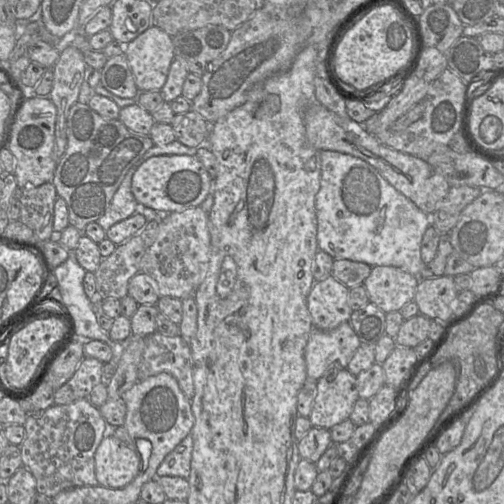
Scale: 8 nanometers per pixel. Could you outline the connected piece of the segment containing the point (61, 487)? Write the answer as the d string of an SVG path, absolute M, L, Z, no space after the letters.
M88 398L79 399L65 405L54 404L40 412L28 412L23 426L26 435L19 445L22 465L35 477L37 493L53 498L66 489L98 485L95 475L94 454L111 428L101 415L99 407L93 405Z

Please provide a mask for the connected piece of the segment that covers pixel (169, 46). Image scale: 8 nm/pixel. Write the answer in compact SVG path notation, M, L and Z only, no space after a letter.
M153 25L126 47L126 59L140 92L160 91L174 58L172 38Z

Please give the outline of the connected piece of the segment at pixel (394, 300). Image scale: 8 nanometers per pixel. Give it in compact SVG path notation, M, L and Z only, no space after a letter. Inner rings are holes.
M375 266L363 285L371 303L383 312L396 312L414 300L419 277L398 267Z

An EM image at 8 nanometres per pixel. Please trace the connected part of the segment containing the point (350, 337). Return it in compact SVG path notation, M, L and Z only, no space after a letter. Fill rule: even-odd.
M350 322L327 331L314 329L305 347L308 379L318 380L333 367L347 368L361 344Z

